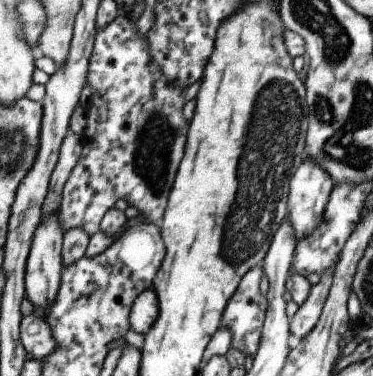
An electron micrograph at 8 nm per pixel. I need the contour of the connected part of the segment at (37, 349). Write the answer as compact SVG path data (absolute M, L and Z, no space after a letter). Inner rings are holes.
M33 313L20 319L19 337L25 351L38 360L47 357L56 346L47 322Z

